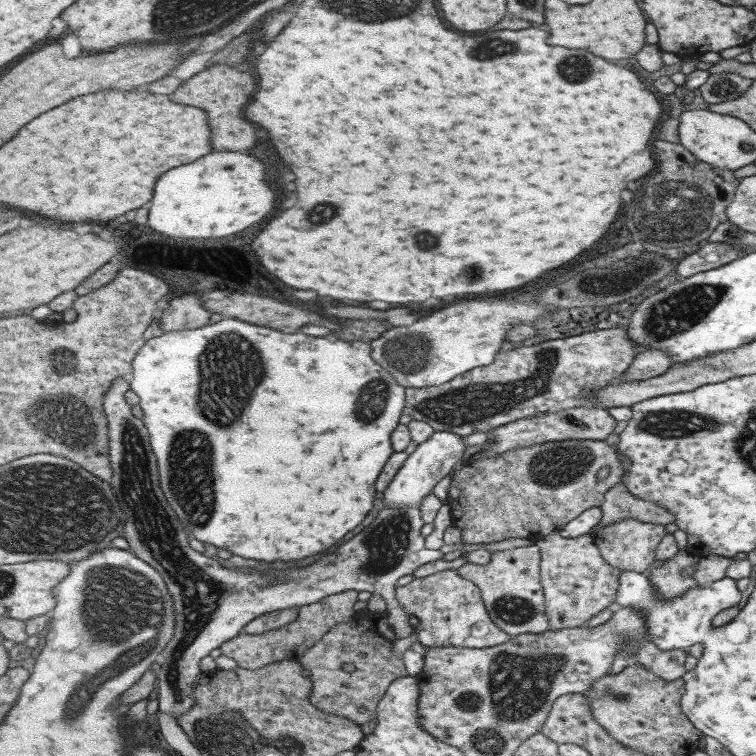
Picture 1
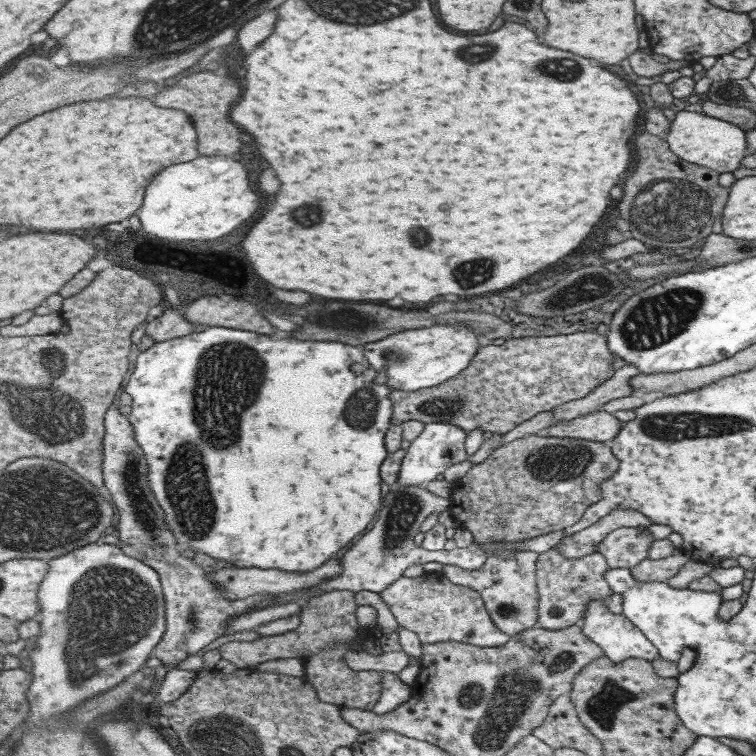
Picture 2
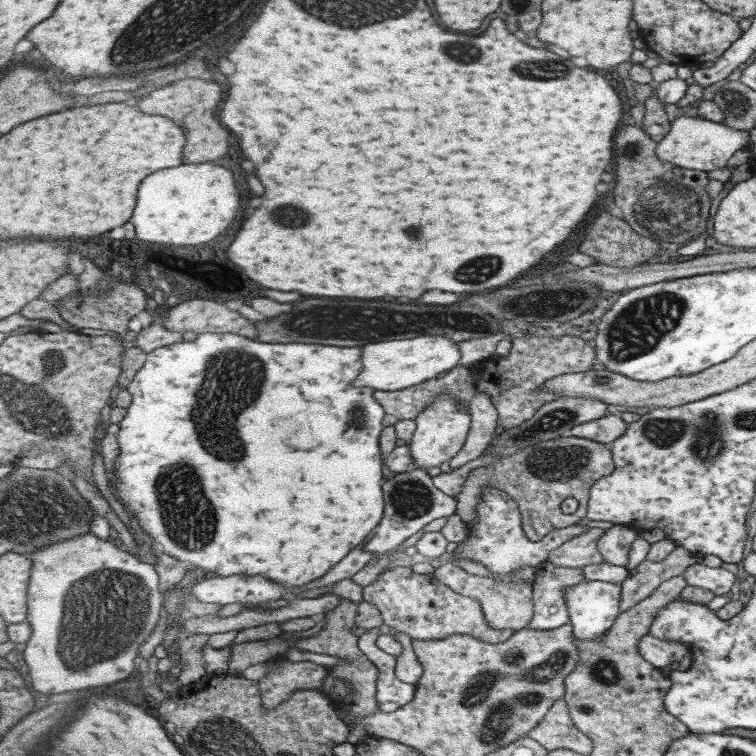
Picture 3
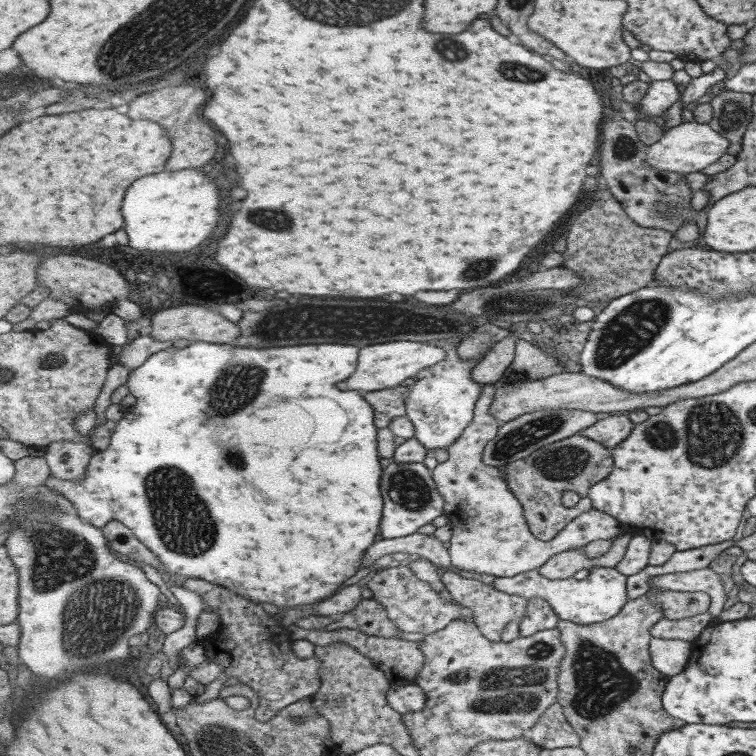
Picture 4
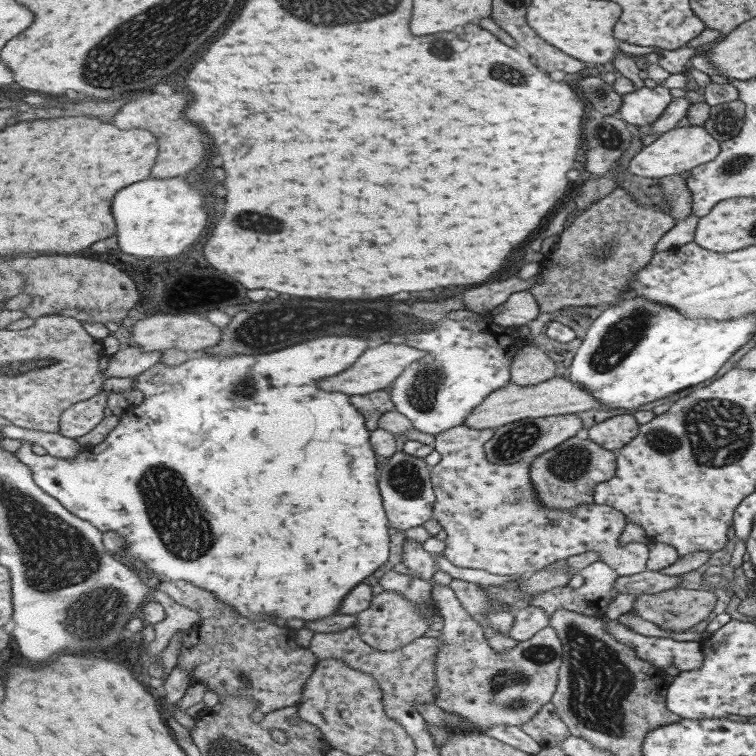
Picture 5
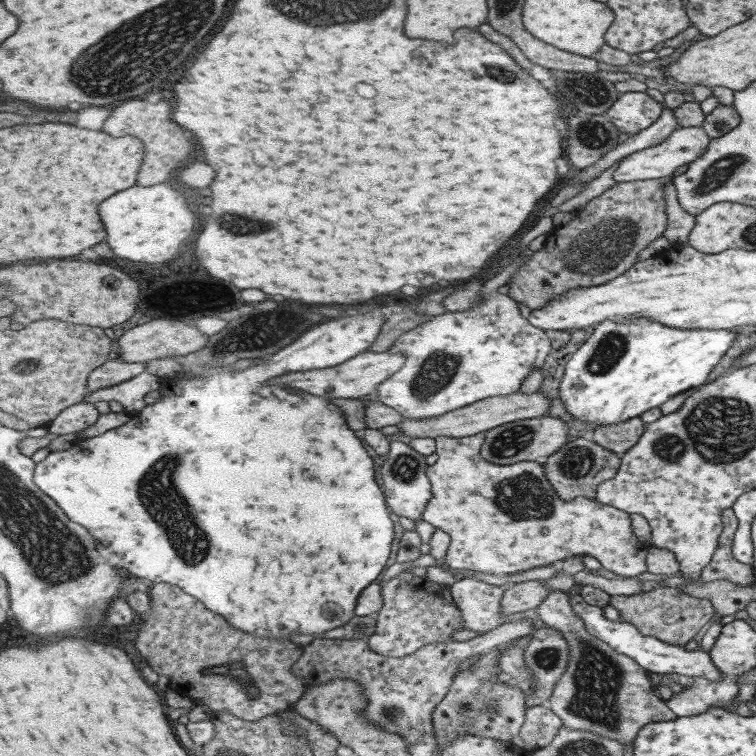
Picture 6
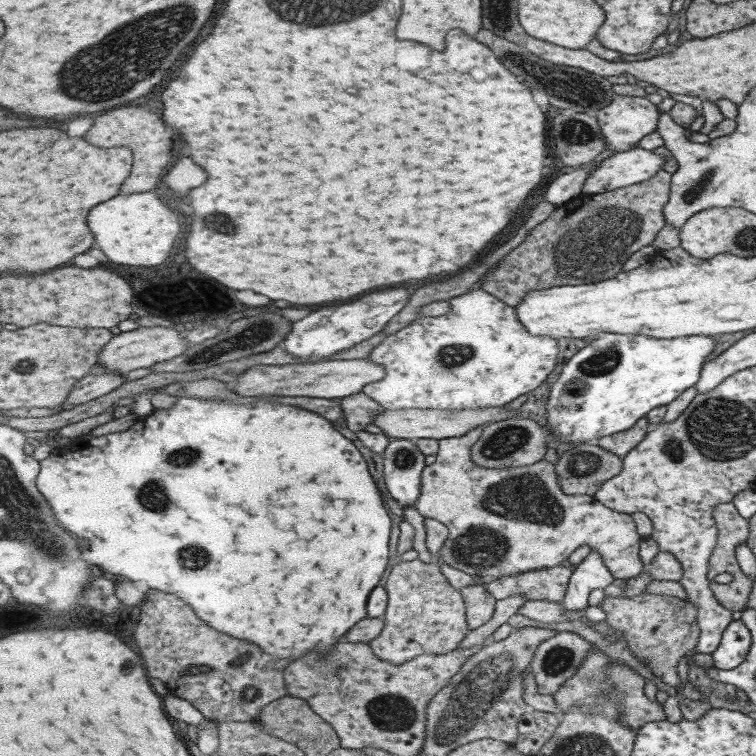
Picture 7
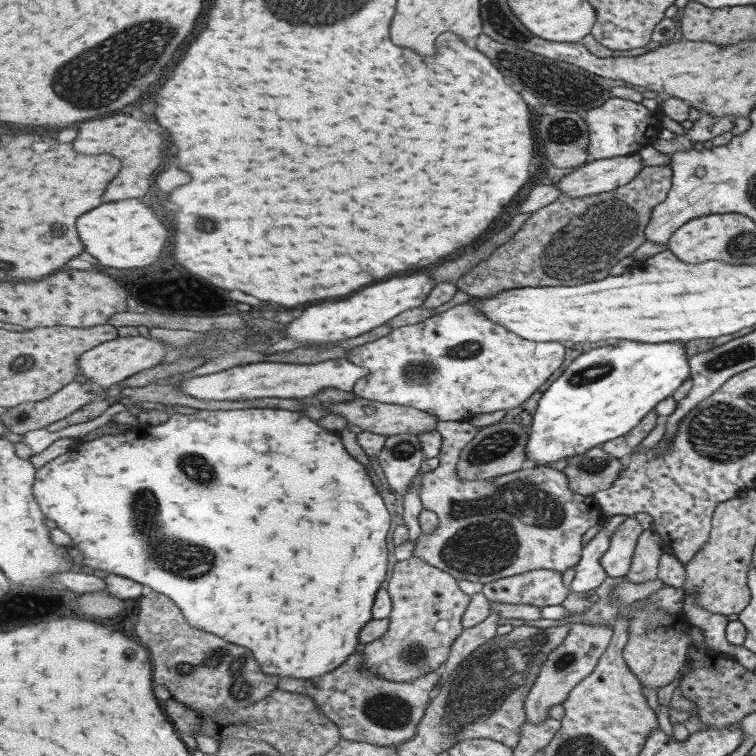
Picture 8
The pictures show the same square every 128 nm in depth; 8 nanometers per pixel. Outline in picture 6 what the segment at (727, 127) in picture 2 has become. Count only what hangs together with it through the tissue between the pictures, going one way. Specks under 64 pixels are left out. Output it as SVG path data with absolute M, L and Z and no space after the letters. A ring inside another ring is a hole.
M699 127L675 129L663 142L624 156L613 170L612 178L616 183L622 183L669 177L679 166L698 159L706 151L709 140L707 134Z

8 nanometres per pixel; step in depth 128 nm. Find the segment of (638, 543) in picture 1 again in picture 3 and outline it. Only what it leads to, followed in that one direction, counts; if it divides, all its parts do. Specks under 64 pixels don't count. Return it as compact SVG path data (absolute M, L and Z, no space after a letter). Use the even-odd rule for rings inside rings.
M613 525L606 533L599 542L597 551L607 563L618 567L625 566L629 563L630 550L637 540L638 531L629 526Z

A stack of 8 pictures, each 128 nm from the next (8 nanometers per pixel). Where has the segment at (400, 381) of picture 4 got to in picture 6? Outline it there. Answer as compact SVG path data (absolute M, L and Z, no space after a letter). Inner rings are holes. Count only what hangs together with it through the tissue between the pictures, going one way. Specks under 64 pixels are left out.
M363 352L350 361L342 365L329 367L326 369L315 369L309 372L287 373L279 382L287 382L291 388L299 388L305 392L311 392L315 396L329 396L334 400L340 398L368 398L372 397L378 386L385 382L389 377L393 377L398 370L406 364L407 357L404 354L394 352Z

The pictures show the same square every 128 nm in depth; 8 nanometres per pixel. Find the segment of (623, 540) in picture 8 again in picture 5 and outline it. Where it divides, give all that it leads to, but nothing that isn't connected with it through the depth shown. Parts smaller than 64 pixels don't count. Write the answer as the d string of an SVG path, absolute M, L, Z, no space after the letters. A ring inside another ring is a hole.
M463 424L435 436L434 450L440 453L441 460L430 469L434 490L438 496L434 519L439 521L441 526L444 526L443 531L447 532L448 538L443 554L455 566L507 576L541 571L554 562L567 562L572 557L595 552L618 576L645 571L647 552L650 552L645 544L617 544L617 538L625 526L625 515L614 508L595 503L581 506L573 512L545 508L531 482L532 463L517 461L515 464L495 464L487 460L483 446L493 438L493 434L493 428L475 430Z

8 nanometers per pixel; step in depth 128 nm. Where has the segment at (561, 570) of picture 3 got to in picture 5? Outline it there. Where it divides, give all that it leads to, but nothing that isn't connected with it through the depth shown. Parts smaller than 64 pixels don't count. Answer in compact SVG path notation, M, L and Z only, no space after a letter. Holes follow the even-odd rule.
M529 606L515 614L514 623L505 635L518 641L526 641L550 624L551 618L545 610Z

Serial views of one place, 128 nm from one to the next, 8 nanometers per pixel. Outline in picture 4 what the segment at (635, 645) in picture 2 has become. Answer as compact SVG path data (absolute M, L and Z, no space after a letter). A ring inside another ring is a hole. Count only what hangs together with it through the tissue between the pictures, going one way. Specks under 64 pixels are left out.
M593 567L590 575L585 580L551 580L543 576L538 570L521 572L517 576L498 576L492 580L496 590L518 596L525 596L533 600L536 596L546 600L559 619L569 620L581 626L601 624L616 616L619 610L626 603L625 599L625 578L626 575L619 574L613 567ZM651 637L650 658L653 665L668 677L683 670L690 655L691 643L678 639L661 639Z

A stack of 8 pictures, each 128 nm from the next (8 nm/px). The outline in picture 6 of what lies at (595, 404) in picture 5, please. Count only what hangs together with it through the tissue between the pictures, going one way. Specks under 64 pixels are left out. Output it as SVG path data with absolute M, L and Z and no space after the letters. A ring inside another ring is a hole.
M517 391L509 396L491 396L482 401L474 402L473 405L464 406L462 409L454 410L451 413L442 414L441 417L431 417L423 419L412 419L404 417L396 426L402 430L402 433L411 438L432 438L438 436L451 436L453 438L463 438L473 436L480 432L504 426L509 423L520 422L525 419L542 417L547 414L551 408L551 399L545 394L537 391L533 394L524 394Z

